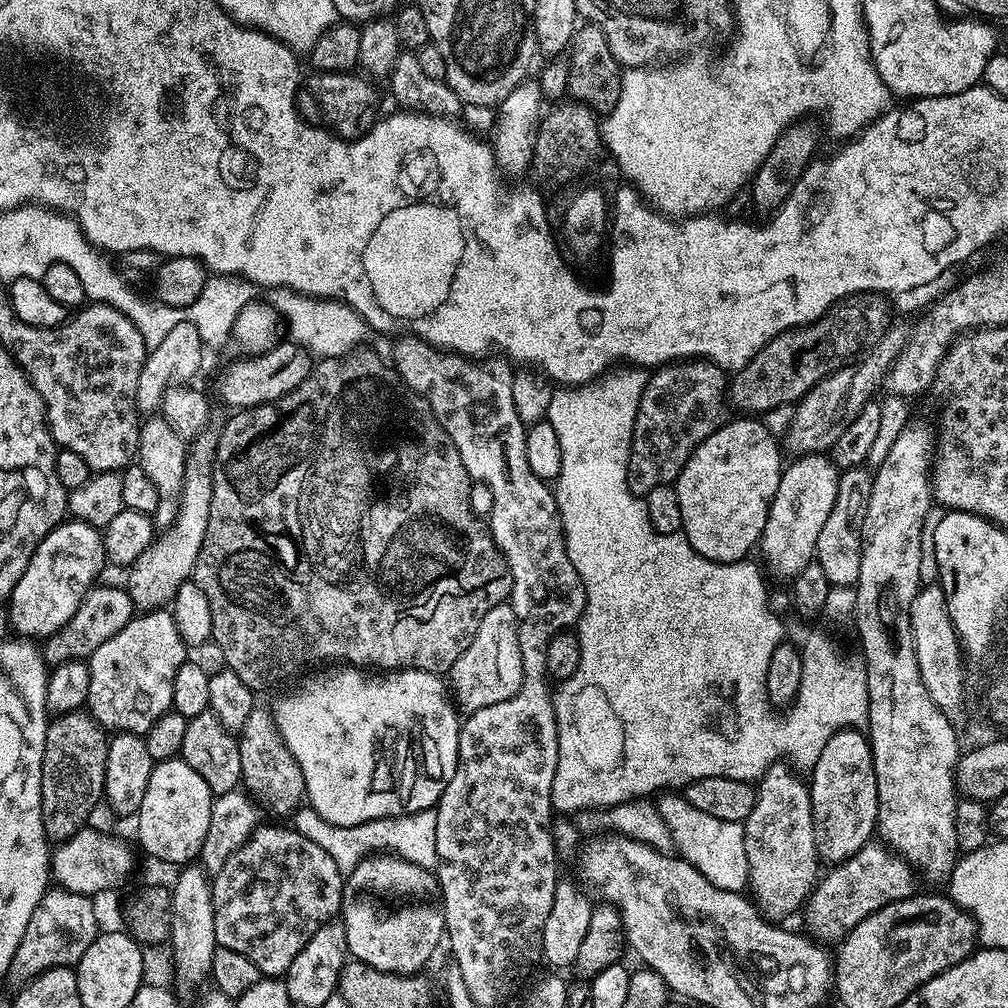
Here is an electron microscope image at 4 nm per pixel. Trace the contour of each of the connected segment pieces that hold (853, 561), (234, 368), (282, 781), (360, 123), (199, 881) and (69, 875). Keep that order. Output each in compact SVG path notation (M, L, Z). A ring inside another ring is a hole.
M864 466L845 468L840 472L840 481L834 498L834 506L830 510L830 518L826 518L826 526L822 526L822 534L818 534L814 560L822 566L822 570L826 570L826 578L834 586L852 586L858 578L864 545L860 531L862 522L866 518L866 506L870 502L872 478L873 473Z
M277 342L271 349L256 355L245 355L242 359L236 360L224 373L220 376L220 390L229 409L239 410L241 408L253 408L259 404L275 404L277 400L283 398L286 394L290 394L290 390L294 390L302 383L308 375L311 374L314 367L314 360L311 355L304 356L306 348L303 343L300 344L283 344Z
M260 706L253 707L246 726L238 733L240 757L242 758L242 788L261 809L272 816L291 817L296 809L305 803L304 779L302 770L290 754L286 742L280 737L273 715Z
M322 72L312 74L296 90L296 107L303 119L313 126L327 128L342 140L365 136L378 119L376 92L363 75L352 72Z
M184 866L179 872L176 888L171 889L170 949L172 948L172 964L176 967L175 987L183 993L182 991L188 992L191 988L202 987L204 980L206 984L212 974L212 959L218 945L214 938L214 906L209 875L198 866Z
M85 825L71 839L59 843L50 860L53 879L61 887L89 898L122 885L134 868L132 850L122 839L92 827Z

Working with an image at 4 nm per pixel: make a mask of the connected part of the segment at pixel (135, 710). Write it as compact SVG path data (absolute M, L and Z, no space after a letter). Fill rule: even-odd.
M148 610L133 615L132 620L122 626L122 630L118 630L110 642L102 642L102 646L98 646L98 650L94 650L87 661L90 670L87 711L109 733L132 732L135 736L143 736L154 722L158 722L162 713L172 708L174 674L178 674L178 670L189 659L187 651L189 649L178 634L178 626L171 611Z

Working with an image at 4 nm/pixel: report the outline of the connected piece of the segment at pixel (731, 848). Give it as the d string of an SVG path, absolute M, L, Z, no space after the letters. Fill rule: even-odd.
M664 794L655 801L656 809L670 830L672 848L680 859L694 865L711 884L720 890L743 893L748 888L748 863L743 823L726 822L698 810L683 794ZM672 795L672 796L664 796ZM664 796L664 797L663 797Z

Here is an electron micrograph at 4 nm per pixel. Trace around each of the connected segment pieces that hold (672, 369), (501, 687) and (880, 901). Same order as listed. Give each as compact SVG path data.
M685 358L657 367L649 375L648 385L644 387L642 398L638 402L638 414L634 418L632 445L628 455L628 485L635 496L648 495L654 486L672 484L680 477L680 472L697 448L710 434L727 424L730 419L730 376L713 360L703 358Z
M511 603L494 606L494 610L490 610L490 614L482 618L470 646L466 646L462 658L454 662L450 679L451 695L459 711L464 714L471 714L503 700L509 700L518 691L524 682L524 663L518 646L516 615Z
M880 842L865 844L862 850L858 850L858 854L828 871L832 872L826 873L825 876L823 873L819 877L802 912L802 916L808 919L807 931L820 942L843 941L844 937L850 934L850 930L858 926L858 922L882 910L882 906L910 898L917 891L914 869L902 856L896 855Z

